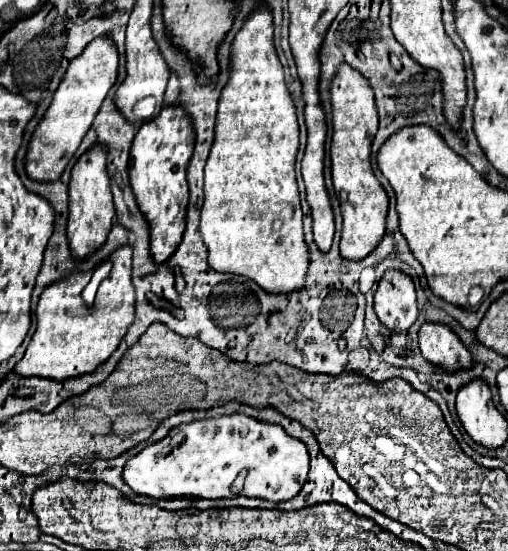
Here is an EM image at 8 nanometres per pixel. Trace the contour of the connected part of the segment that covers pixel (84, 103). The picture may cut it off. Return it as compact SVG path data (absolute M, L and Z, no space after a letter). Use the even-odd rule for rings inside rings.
M109 35L93 39L85 51L73 59L67 73L63 75L61 87L57 87L51 107L47 109L45 117L37 125L33 139L27 149L27 173L35 181L55 181L67 167L69 159L77 151L79 143L83 141L85 133L89 131L101 103L105 101L107 93L117 81L117 67L119 67L119 51L117 45Z

